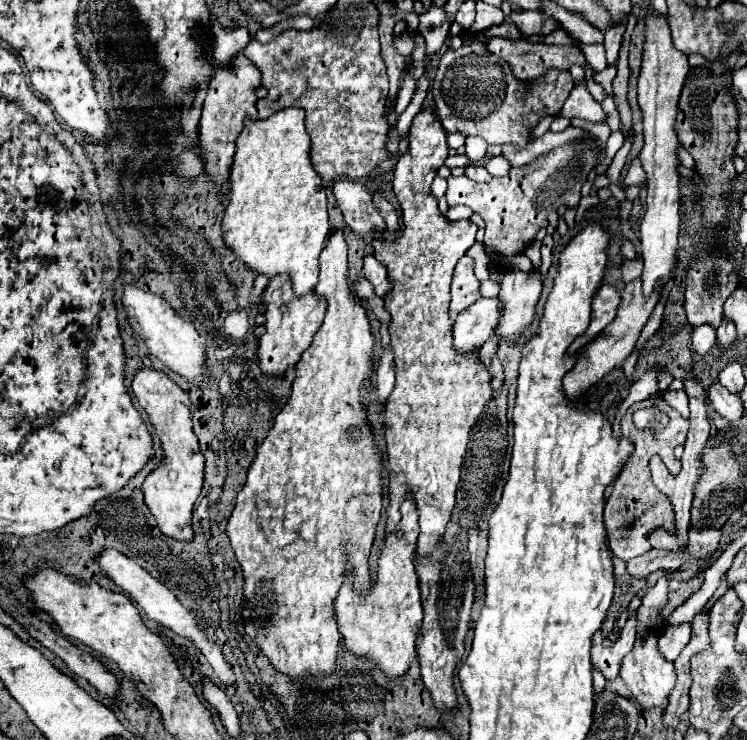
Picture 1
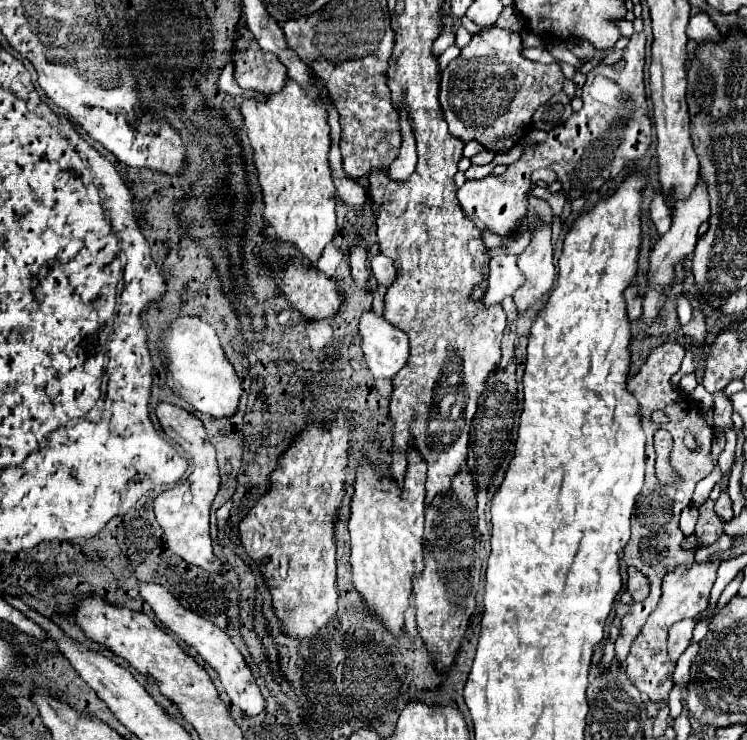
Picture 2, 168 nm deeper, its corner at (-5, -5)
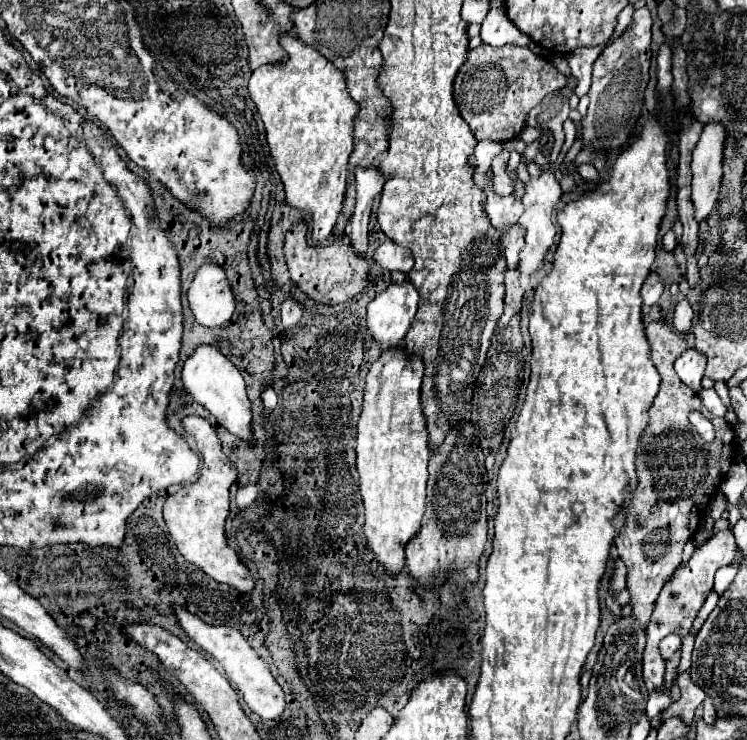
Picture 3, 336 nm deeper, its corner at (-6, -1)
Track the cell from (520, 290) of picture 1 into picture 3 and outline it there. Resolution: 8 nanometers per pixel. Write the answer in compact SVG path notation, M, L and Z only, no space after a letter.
M542 172L540 178L536 180L530 180L530 184L526 184L526 194L522 198L522 204L524 204L524 214L520 216L518 224L524 228L524 240L526 240L526 246L522 250L522 258L520 258L520 266L518 266L518 272L520 276L532 276L534 272L542 270L544 268L544 258L546 258L546 252L548 248L554 244L554 234L556 234L556 228L552 224L552 214L554 214L554 208L558 204L562 196L562 190L560 190L560 184L556 182L554 174L552 172Z

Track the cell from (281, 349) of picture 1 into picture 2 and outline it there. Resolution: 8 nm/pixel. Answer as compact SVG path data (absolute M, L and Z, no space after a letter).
M293 262L285 268L283 296L311 320L329 318L341 306L341 292L333 278L309 266L295 266Z

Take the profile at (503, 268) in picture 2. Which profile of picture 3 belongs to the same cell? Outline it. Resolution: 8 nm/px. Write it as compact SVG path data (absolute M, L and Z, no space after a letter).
M510 226L502 236L502 246L504 246L504 256L506 256L506 270L516 270L518 256L524 246L522 230L518 230L518 226Z

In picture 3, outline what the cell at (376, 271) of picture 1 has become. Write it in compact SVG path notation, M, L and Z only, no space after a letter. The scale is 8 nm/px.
M386 240L374 250L374 262L388 272L410 272L414 266L414 258L406 248L396 246L394 242Z

